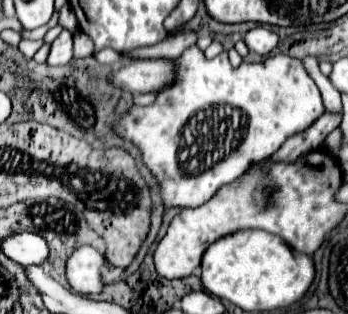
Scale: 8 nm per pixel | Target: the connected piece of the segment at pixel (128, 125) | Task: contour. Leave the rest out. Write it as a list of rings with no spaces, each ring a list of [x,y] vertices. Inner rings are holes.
[[[193,45],[175,61],[175,83],[161,91],[151,105],[133,105],[111,125],[111,129],[141,151],[145,167],[161,187],[163,207],[187,209],[207,203],[223,185],[239,179],[249,165],[273,155],[289,137],[311,127],[323,113],[321,93],[307,75],[301,59],[277,53],[263,63],[245,63],[235,69],[231,67],[227,53],[207,59],[205,53]]]

